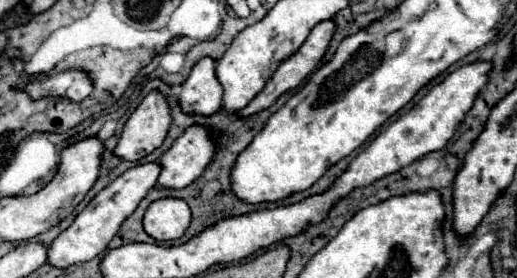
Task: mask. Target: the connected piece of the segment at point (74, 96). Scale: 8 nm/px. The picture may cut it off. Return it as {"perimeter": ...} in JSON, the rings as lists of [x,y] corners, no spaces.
{"perimeter":[[[66,69],[52,77],[30,79],[24,87],[20,87],[20,91],[28,93],[32,101],[38,101],[42,97],[60,97],[74,103],[84,101],[92,93],[92,89],[94,81],[84,69]]]}

